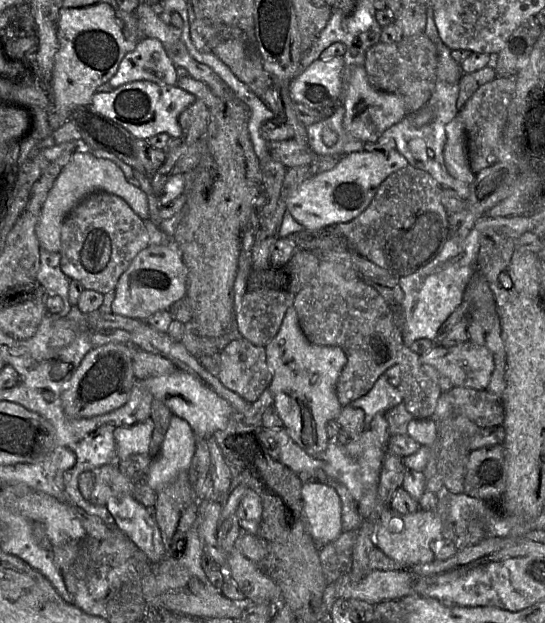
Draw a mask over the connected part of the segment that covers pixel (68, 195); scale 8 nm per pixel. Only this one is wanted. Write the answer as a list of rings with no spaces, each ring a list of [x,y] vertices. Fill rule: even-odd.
[[[75,151],[58,175],[42,206],[35,228],[40,247],[49,252],[60,252],[64,219],[79,202],[95,191],[119,196],[143,221],[150,219],[146,194],[139,187],[131,185],[114,162],[97,158],[89,151]]]

